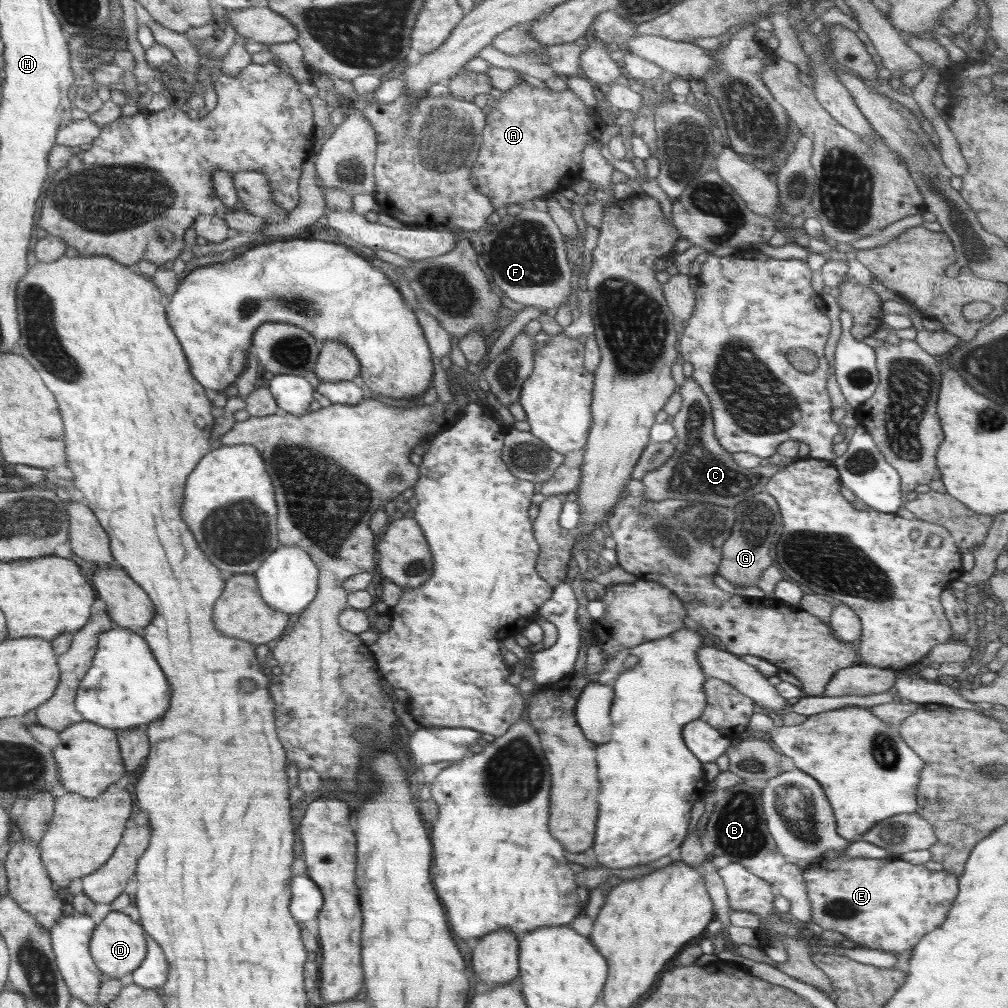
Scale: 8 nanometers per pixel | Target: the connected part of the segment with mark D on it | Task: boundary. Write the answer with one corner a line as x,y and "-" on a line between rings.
110,912
100,923
95,933
92,934
90,950
95,965
99,967
104,976
104,980
111,978
121,978
125,974
131,973
142,964
146,956
146,931
143,926
132,920
128,914
122,912

